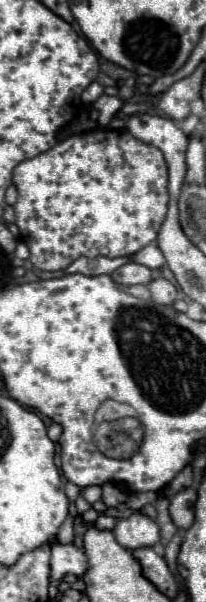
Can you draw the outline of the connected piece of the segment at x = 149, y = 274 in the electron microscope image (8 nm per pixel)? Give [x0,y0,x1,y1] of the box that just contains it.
[111,262,153,286]

